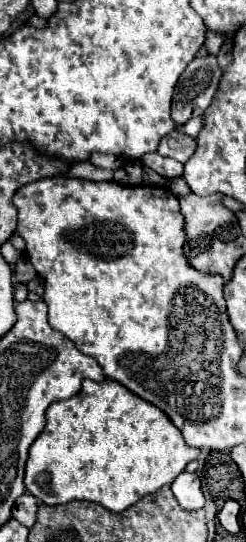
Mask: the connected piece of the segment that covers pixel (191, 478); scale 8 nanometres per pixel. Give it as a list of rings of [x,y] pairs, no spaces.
[[[181,473],[171,485],[175,499],[179,501],[181,509],[185,511],[195,511],[205,505],[205,495],[201,489],[201,481],[195,473]]]

